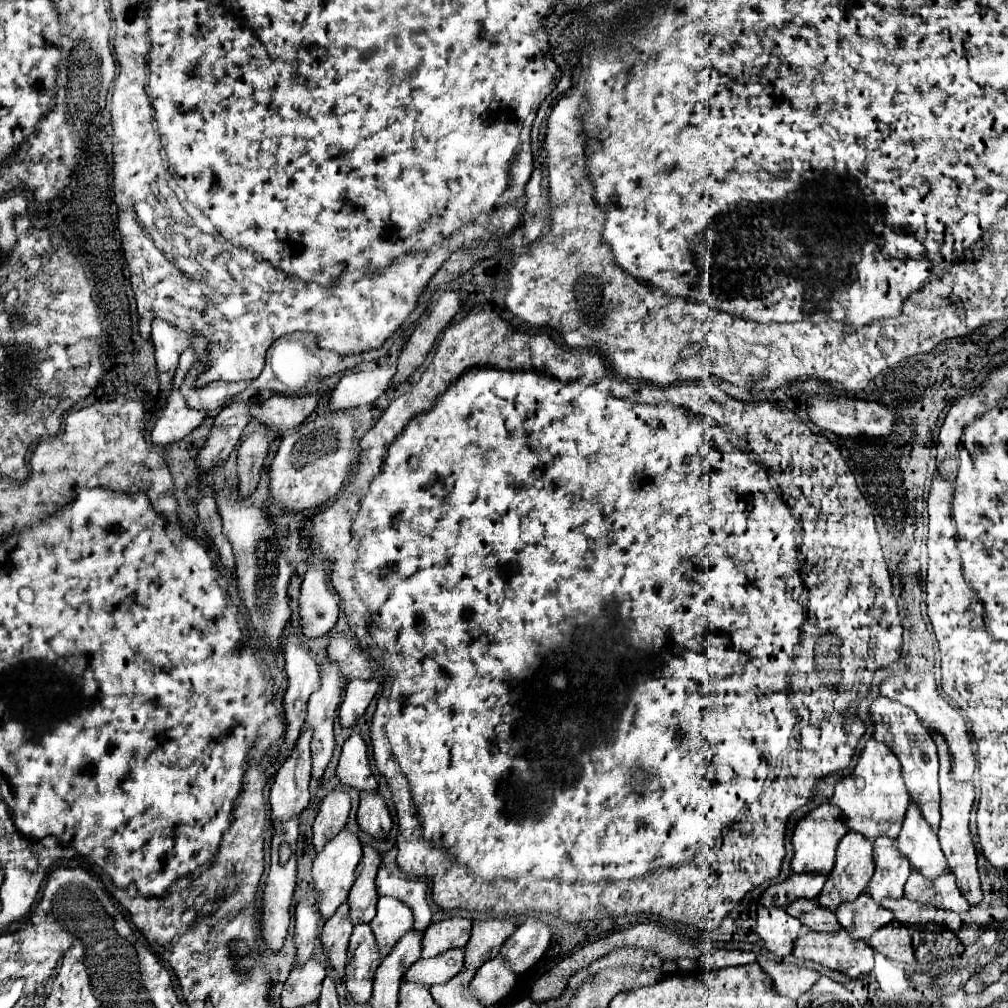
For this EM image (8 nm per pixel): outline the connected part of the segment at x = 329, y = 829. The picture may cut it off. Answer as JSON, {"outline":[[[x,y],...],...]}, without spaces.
{"outline":[[[333,790],[319,806],[319,814],[313,824],[313,844],[315,852],[321,852],[323,846],[339,834],[349,816],[349,796],[345,790]]]}

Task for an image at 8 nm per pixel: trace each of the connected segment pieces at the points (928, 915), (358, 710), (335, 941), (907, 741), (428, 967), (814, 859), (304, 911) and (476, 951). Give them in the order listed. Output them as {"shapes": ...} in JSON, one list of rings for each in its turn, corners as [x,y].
{"shapes":[[[[885,898],[881,902],[887,910],[895,914],[895,920],[901,924],[907,924],[905,928],[909,930],[919,930],[919,932],[953,932],[957,934],[961,930],[961,918],[953,914],[951,910],[933,910],[931,906],[919,904],[919,902],[909,902],[907,898],[893,900]]],[[[351,680],[345,688],[343,702],[339,706],[339,722],[343,728],[349,728],[357,722],[359,716],[365,714],[367,706],[375,698],[379,690],[377,680]]],[[[347,902],[339,906],[333,918],[329,918],[321,932],[321,944],[323,952],[329,958],[329,964],[339,974],[339,978],[345,976],[345,962],[347,962],[347,944],[351,936],[353,924],[349,922],[349,906]]],[[[877,698],[871,704],[871,720],[875,724],[875,734],[873,738],[877,742],[883,742],[891,748],[891,752],[899,758],[901,762],[901,774],[907,786],[907,792],[911,796],[911,802],[919,806],[919,810],[923,812],[925,820],[929,822],[929,826],[933,828],[933,832],[939,830],[939,820],[941,820],[941,812],[939,812],[939,758],[937,758],[937,746],[933,742],[933,738],[927,734],[927,730],[921,726],[921,720],[917,718],[917,714],[913,714],[913,710],[889,700],[889,698]]],[[[463,948],[447,950],[441,956],[435,958],[419,958],[403,976],[405,982],[415,982],[421,986],[433,986],[443,984],[451,980],[459,970],[463,968]]],[[[821,804],[817,810],[809,812],[803,820],[797,822],[795,834],[793,834],[793,846],[795,856],[791,860],[791,870],[795,874],[811,872],[811,874],[829,874],[835,864],[835,850],[839,840],[847,834],[845,826],[837,822],[837,810],[833,810],[833,804]]],[[[299,902],[297,904],[297,912],[295,912],[295,966],[303,966],[315,948],[315,940],[319,936],[319,920],[321,914],[317,910],[317,906],[309,904],[309,902]]],[[[489,918],[473,922],[471,940],[465,946],[465,968],[477,970],[481,964],[495,958],[499,954],[501,944],[515,932],[515,928],[515,922],[507,918]]]]}

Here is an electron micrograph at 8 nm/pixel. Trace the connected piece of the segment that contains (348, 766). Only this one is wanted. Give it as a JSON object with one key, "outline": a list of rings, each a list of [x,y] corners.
{"outline":[[[357,732],[343,744],[343,752],[337,764],[337,778],[343,786],[357,792],[369,792],[377,788],[377,780],[369,768],[365,740]]]}

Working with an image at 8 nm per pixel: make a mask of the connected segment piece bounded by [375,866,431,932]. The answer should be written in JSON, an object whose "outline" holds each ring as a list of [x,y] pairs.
{"outline":[[[381,866],[375,884],[381,896],[393,896],[405,902],[413,910],[413,918],[415,918],[413,928],[417,932],[423,932],[431,924],[431,910],[427,904],[427,880],[425,878],[395,876],[391,870]]]}

